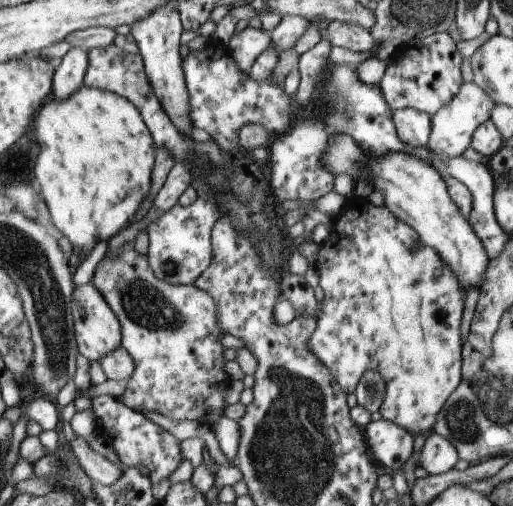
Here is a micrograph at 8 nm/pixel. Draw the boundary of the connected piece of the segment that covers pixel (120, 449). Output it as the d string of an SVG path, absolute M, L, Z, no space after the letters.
M102 394L92 400L91 409L96 417L96 423L99 422L104 427L104 433L108 437L108 441L104 443L108 443L114 449L114 453L118 455L126 468L146 467L152 486L162 483L164 479L169 479L180 463L185 460L181 453L180 439L164 431L160 425L152 423L139 411L124 405L117 394Z

